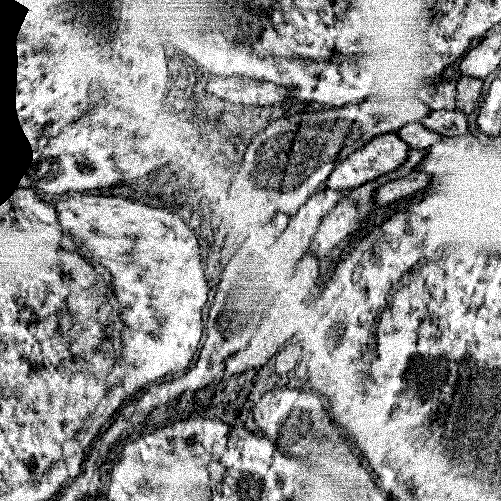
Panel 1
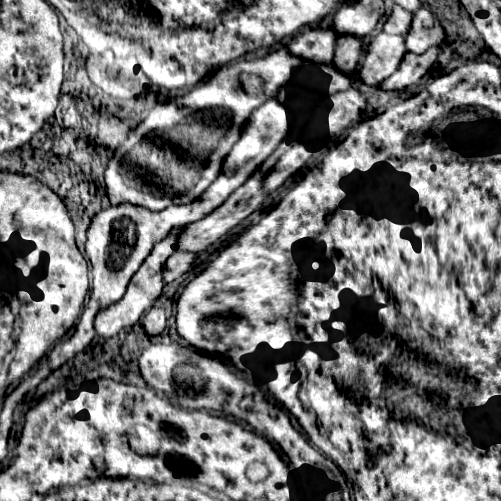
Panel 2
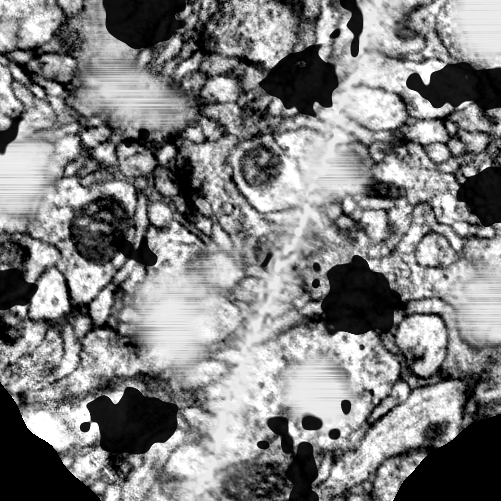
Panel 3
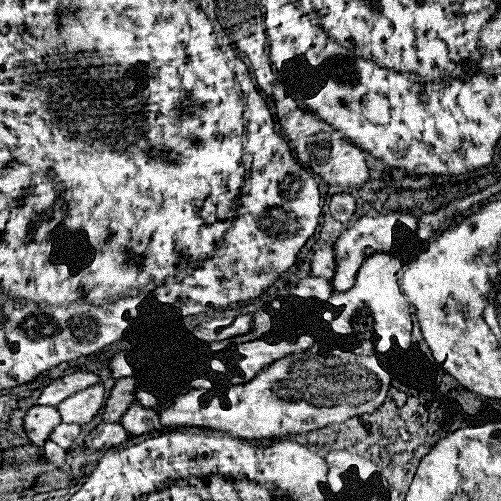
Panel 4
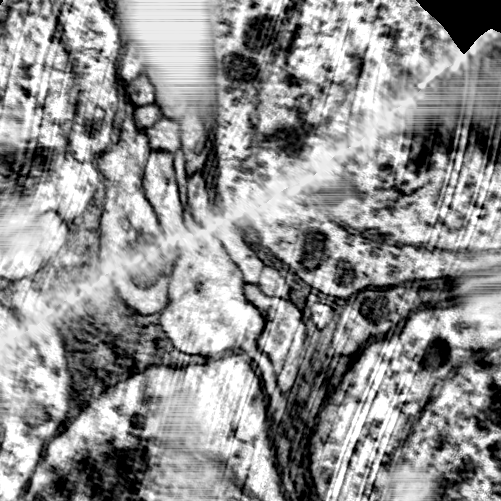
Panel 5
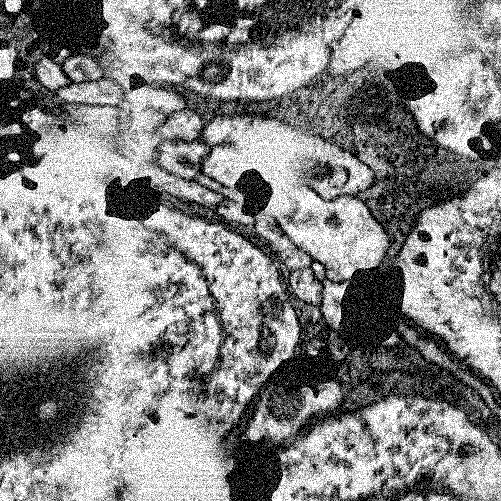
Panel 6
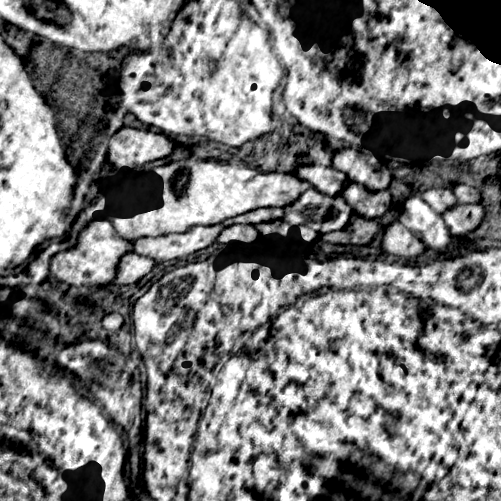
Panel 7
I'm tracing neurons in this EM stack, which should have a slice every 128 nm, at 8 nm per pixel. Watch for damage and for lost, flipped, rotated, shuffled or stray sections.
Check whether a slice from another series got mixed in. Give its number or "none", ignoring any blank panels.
3

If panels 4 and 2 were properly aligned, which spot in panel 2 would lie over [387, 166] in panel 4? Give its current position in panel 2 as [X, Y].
[116, 384]

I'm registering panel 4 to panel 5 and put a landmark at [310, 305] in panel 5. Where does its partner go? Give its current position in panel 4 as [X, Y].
[346, 214]

